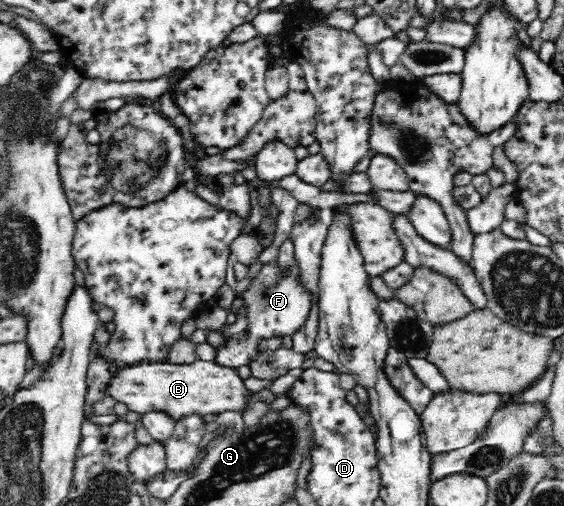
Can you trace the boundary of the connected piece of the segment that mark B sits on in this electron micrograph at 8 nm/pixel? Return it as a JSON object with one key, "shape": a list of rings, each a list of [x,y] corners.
{"shape":[[[141,360],[133,363],[122,363],[117,367],[116,372],[109,374],[102,390],[104,390],[106,397],[112,398],[116,403],[126,404],[129,411],[140,414],[151,410],[162,410],[177,420],[178,417],[193,412],[219,414],[226,410],[241,411],[241,406],[244,405],[244,400],[249,393],[234,368],[222,366],[215,362],[196,360],[192,364],[176,364],[166,360]]]}

